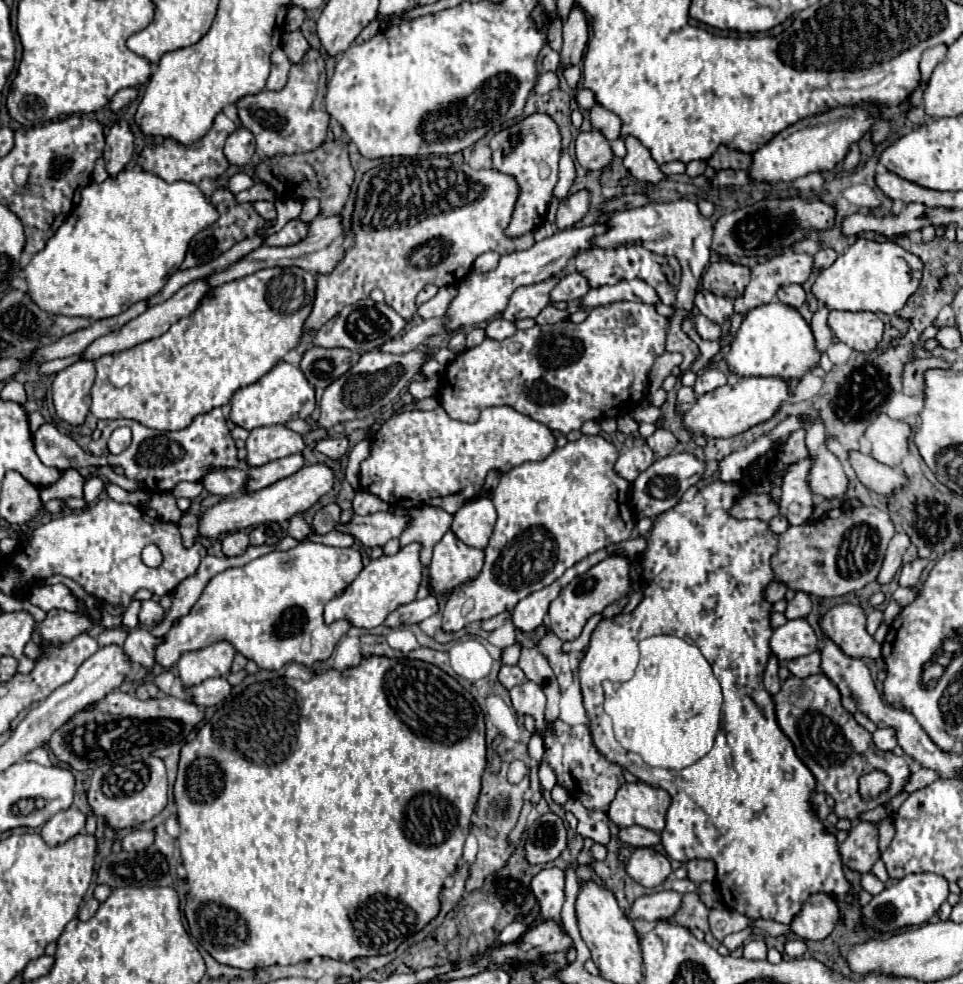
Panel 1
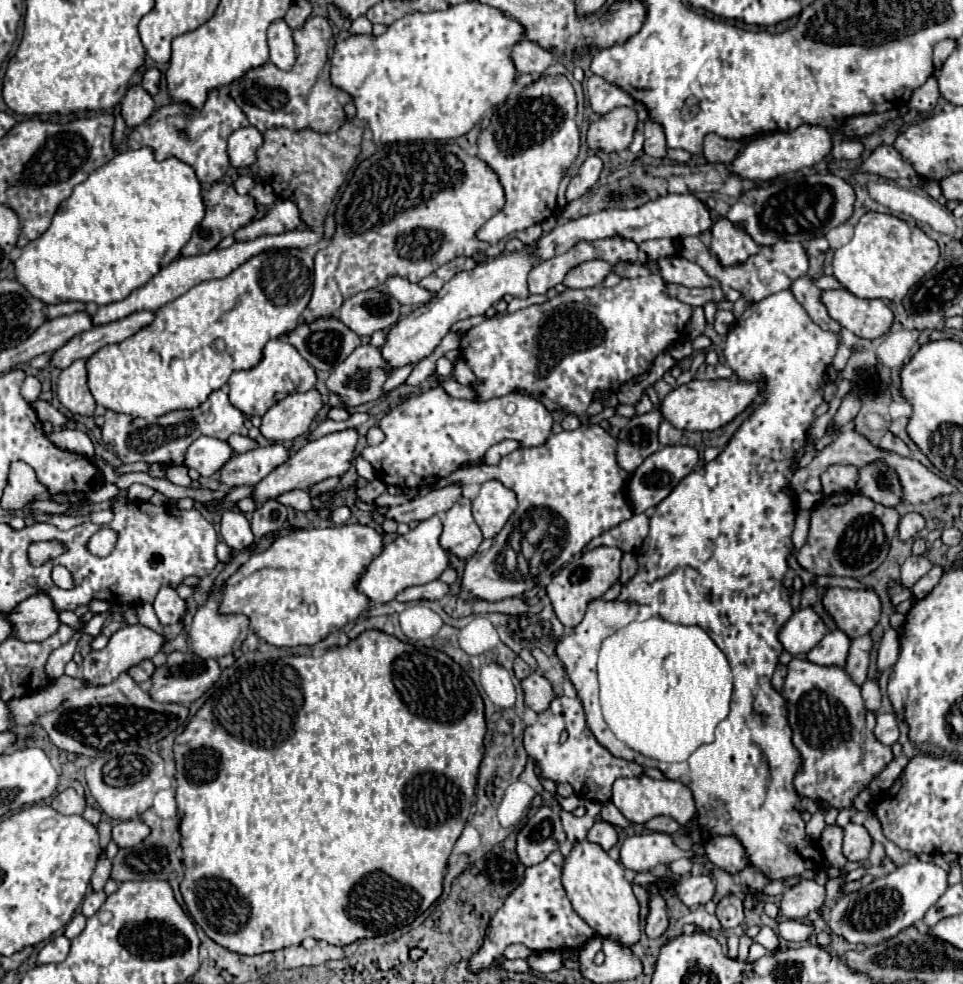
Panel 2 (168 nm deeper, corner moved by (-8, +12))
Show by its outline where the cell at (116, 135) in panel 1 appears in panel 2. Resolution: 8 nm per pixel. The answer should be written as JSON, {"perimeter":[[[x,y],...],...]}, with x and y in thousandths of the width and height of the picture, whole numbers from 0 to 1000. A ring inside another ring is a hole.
{"perimeter":[[[145,85],[135,87],[127,100],[127,118],[133,130],[147,126],[160,112],[160,100]]]}

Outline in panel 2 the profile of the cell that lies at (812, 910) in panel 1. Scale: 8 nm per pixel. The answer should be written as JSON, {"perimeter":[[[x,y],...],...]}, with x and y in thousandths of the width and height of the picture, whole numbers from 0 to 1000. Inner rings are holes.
{"perimeter":[[[833,894],[820,900],[810,913],[810,927],[820,935],[833,935],[839,927],[849,925],[858,913],[858,902],[845,894]]]}

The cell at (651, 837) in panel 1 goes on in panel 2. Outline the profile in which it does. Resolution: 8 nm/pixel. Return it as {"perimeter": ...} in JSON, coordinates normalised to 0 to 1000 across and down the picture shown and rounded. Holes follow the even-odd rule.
{"perimeter":[[[681,829],[677,831],[675,835],[671,835],[671,841],[673,843],[679,843],[679,846],[690,846],[690,848],[700,848],[706,843],[706,837],[696,831],[696,829]]]}

